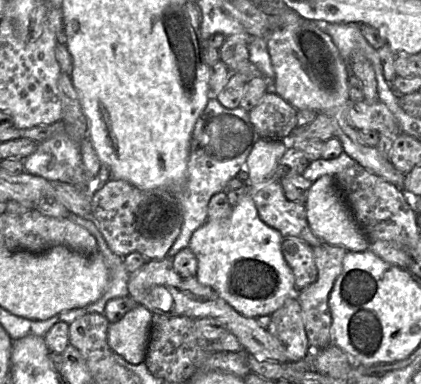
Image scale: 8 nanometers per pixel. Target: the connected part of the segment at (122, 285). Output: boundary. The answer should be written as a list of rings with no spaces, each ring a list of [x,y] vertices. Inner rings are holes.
[[[69,212],[67,217],[71,222],[86,229],[96,240],[97,250],[102,257],[108,273],[109,284],[105,293],[95,302],[76,309],[60,313],[61,322],[72,323],[75,319],[90,313],[103,314],[106,304],[113,299],[128,296],[128,279],[129,274],[126,271],[123,258],[114,254],[108,247],[106,241],[97,229],[93,221],[84,219],[75,213]]]

